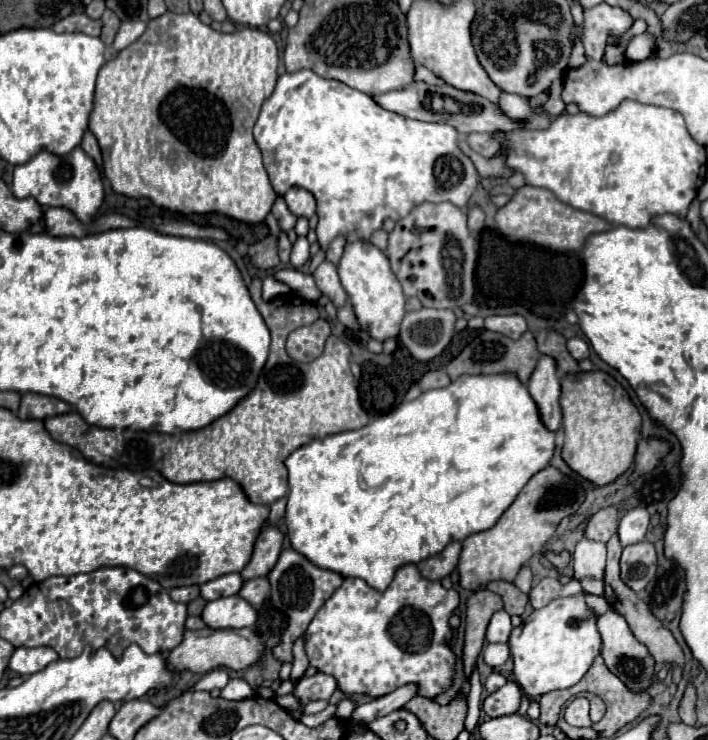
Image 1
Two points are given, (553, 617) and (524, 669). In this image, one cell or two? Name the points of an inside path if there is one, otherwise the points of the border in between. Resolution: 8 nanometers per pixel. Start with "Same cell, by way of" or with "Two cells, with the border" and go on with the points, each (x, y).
Same cell, by way of (549, 648)

